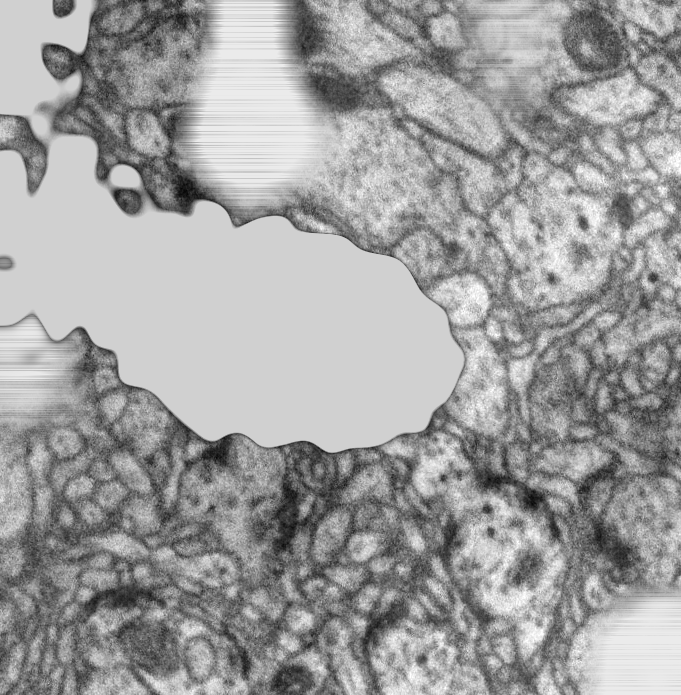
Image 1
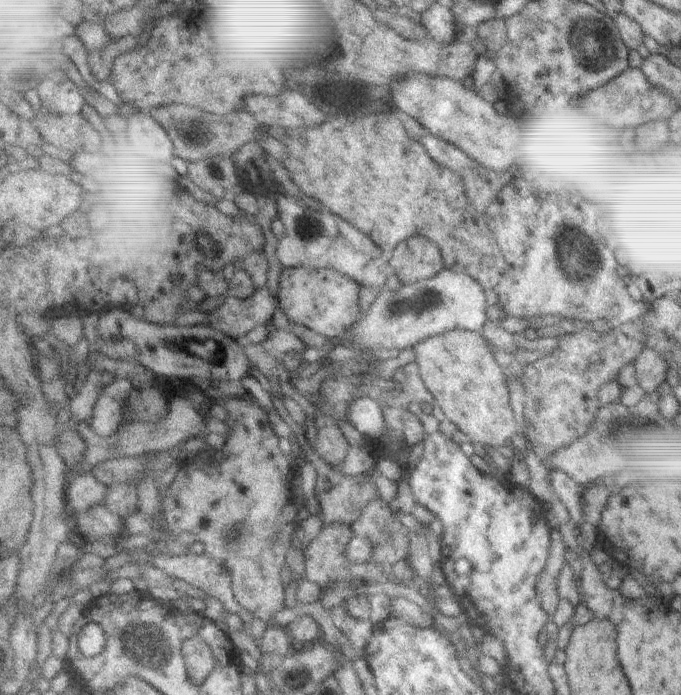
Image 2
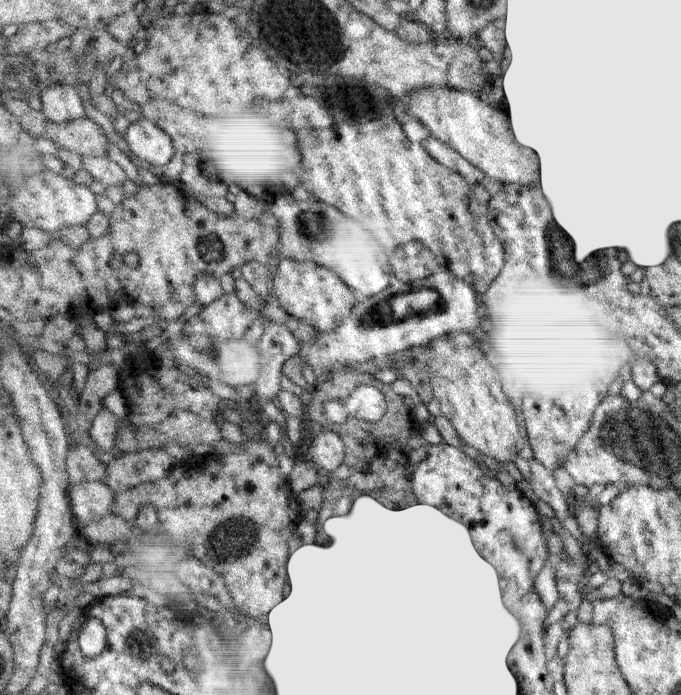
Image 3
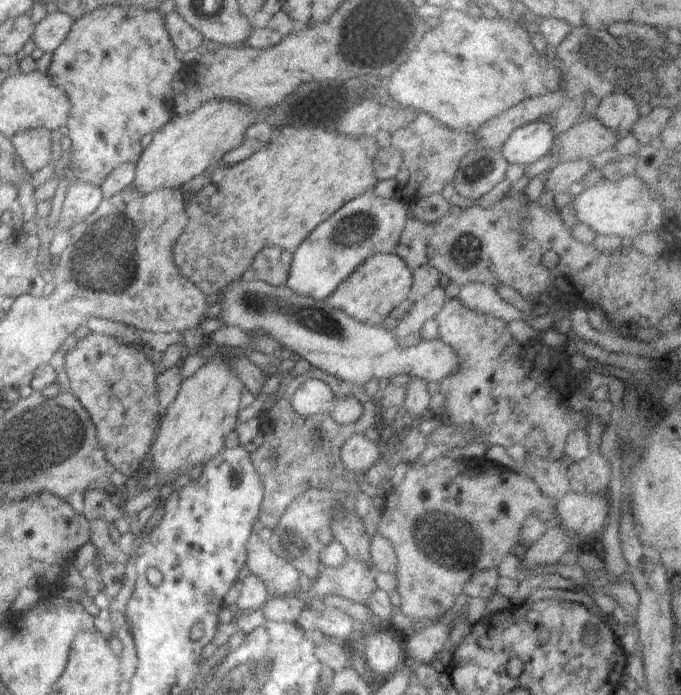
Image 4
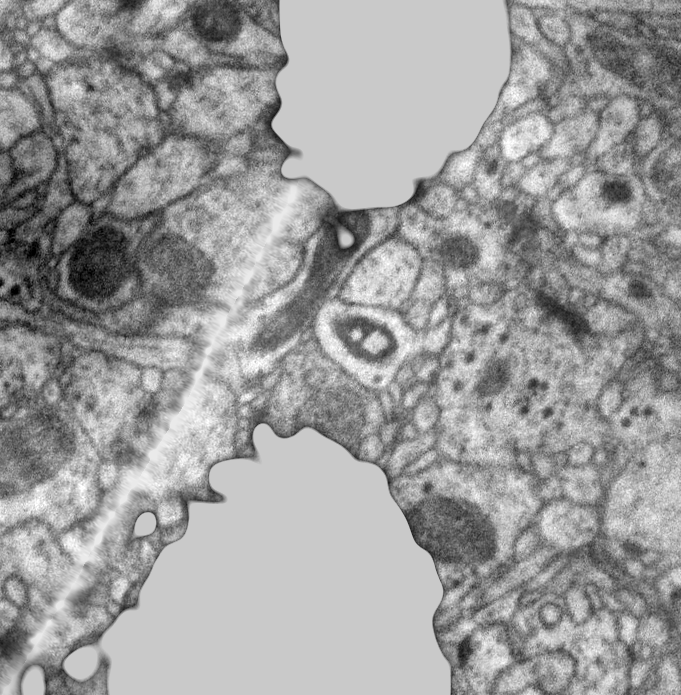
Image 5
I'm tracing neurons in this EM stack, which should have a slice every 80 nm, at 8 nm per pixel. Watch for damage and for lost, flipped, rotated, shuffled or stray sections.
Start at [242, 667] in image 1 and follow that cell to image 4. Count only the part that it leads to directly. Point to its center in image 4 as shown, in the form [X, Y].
[570, 679]

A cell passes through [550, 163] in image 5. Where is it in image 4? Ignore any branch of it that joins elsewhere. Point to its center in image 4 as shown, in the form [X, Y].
[561, 178]

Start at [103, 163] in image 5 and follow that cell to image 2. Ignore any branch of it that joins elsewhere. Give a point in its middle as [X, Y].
[556, 48]

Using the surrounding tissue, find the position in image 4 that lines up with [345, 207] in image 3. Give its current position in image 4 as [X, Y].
[335, 207]

